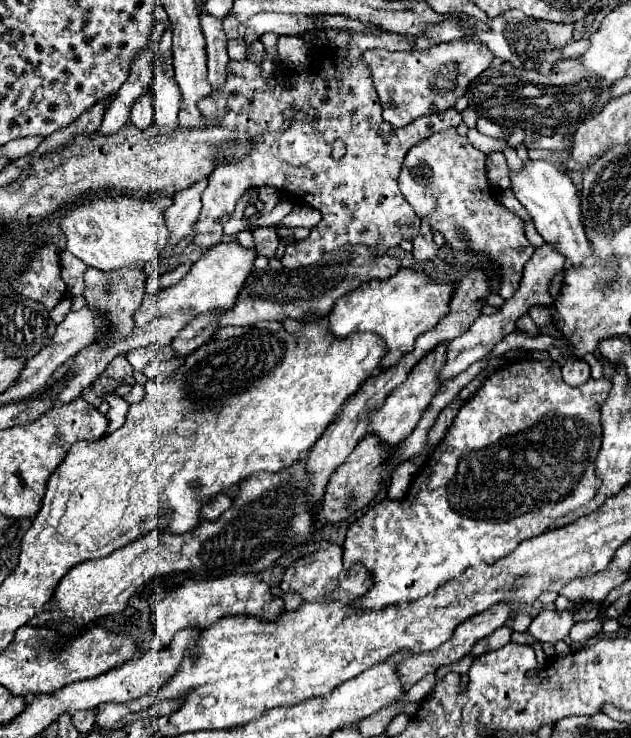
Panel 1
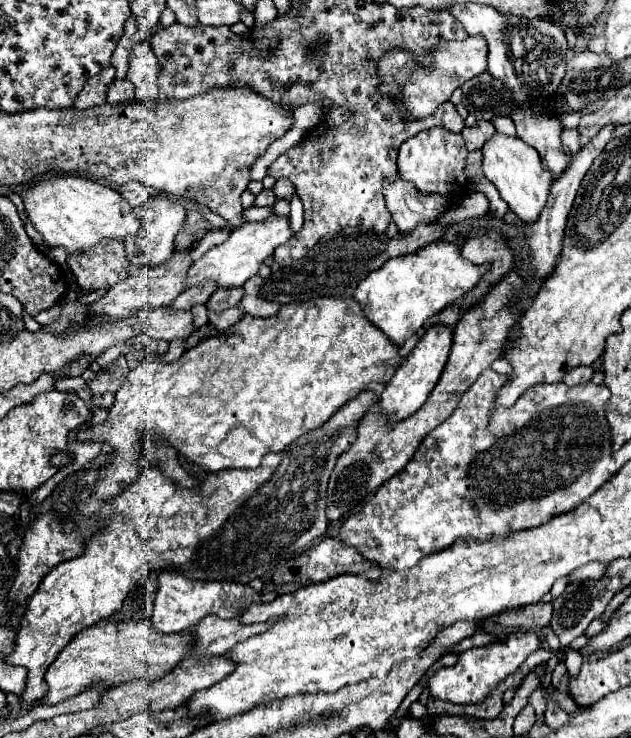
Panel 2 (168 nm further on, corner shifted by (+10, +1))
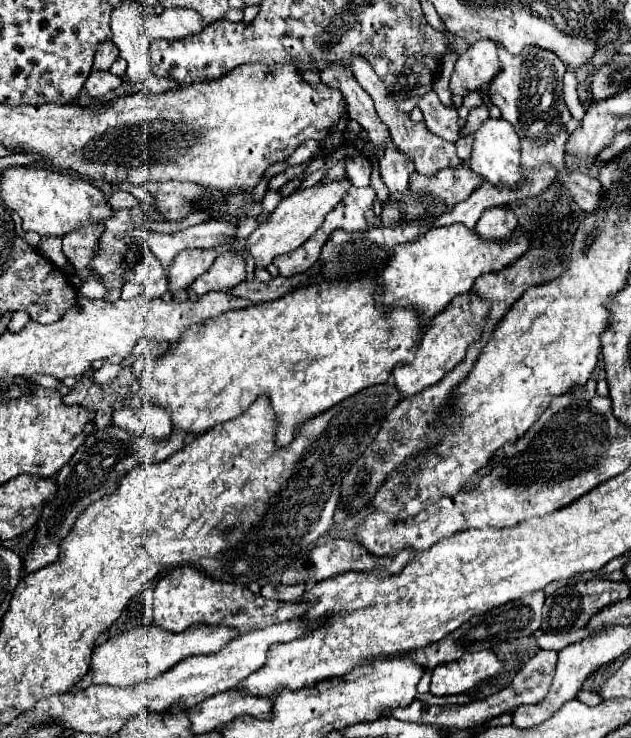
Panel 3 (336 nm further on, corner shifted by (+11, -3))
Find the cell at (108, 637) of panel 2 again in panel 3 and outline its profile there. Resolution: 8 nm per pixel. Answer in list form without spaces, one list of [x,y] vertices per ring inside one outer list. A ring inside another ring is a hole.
[[[156,625],[138,627],[118,637],[112,637],[102,645],[96,645],[92,655],[92,683],[96,685],[106,683],[106,685],[118,685],[118,687],[136,685],[166,673],[168,669],[172,669],[174,665],[178,665],[190,655],[218,653],[220,649],[226,647],[228,641],[236,637],[238,633],[226,625],[192,625],[188,627],[188,631],[180,631],[176,635]]]

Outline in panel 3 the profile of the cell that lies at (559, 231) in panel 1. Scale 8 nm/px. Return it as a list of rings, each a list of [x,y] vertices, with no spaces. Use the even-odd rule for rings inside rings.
[[[488,117],[480,129],[474,133],[474,143],[472,143],[472,155],[470,155],[470,167],[478,175],[482,175],[488,183],[506,183],[506,185],[516,185],[524,181],[524,173],[520,167],[520,143],[518,135],[506,119],[498,117]]]

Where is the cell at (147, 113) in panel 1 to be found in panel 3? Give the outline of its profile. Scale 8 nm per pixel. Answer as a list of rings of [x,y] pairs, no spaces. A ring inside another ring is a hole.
[[[90,71],[86,83],[84,83],[84,89],[90,97],[100,97],[100,95],[106,95],[108,91],[116,89],[120,85],[120,77],[108,73],[108,71]]]

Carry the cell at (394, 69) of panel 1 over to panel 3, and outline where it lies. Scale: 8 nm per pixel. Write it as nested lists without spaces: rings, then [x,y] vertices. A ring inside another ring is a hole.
[[[480,41],[464,55],[458,57],[450,89],[452,95],[468,95],[472,91],[478,91],[482,85],[486,87],[496,75],[500,73],[500,59],[498,59],[498,45],[492,41]]]

